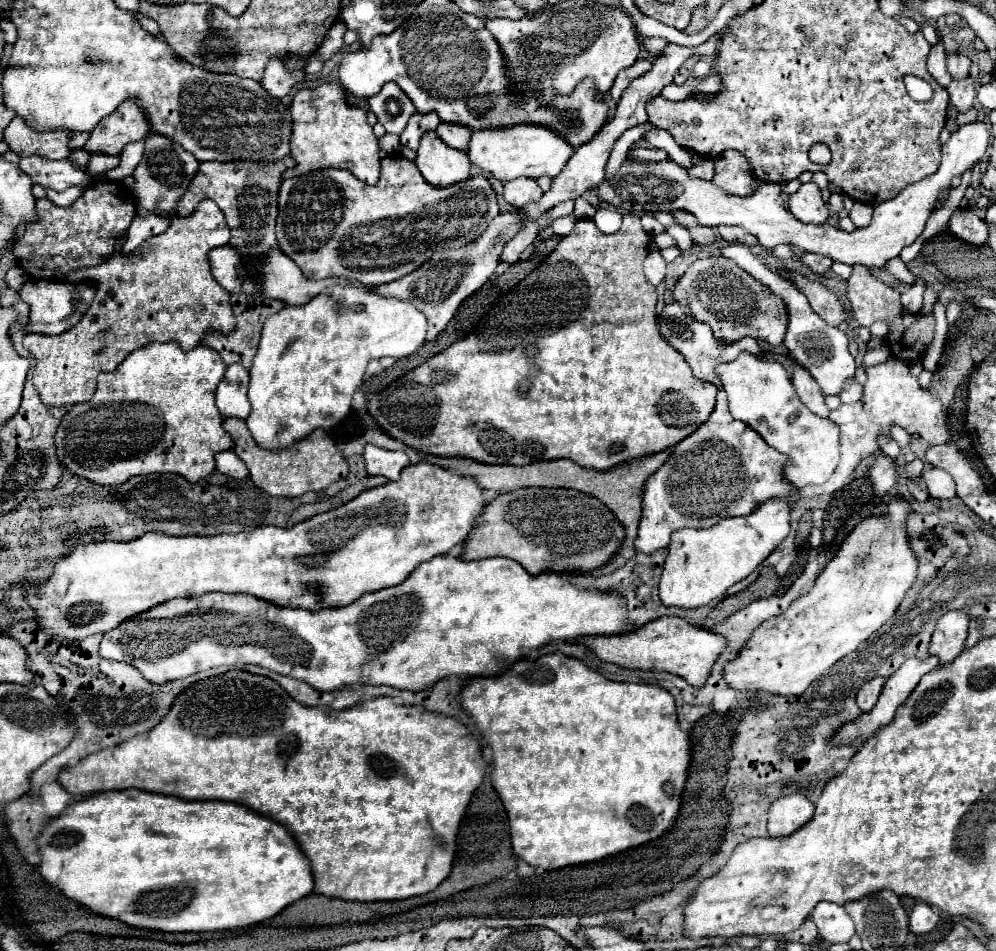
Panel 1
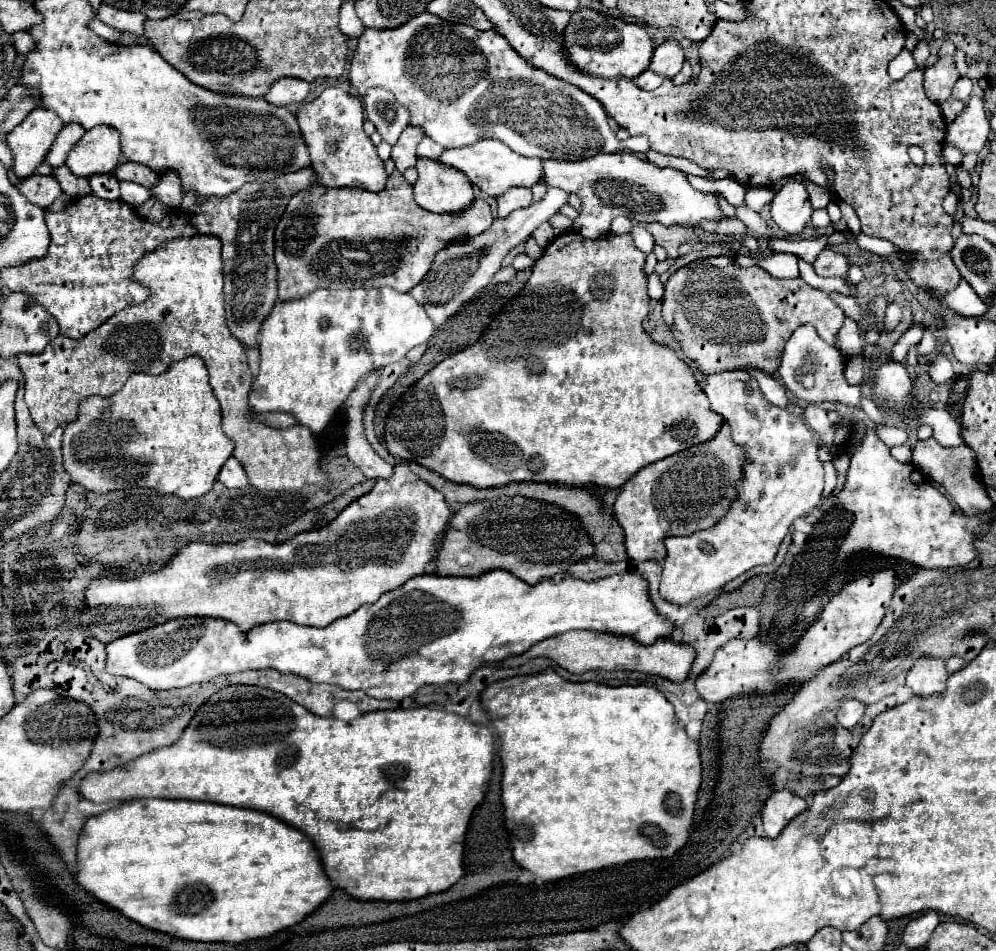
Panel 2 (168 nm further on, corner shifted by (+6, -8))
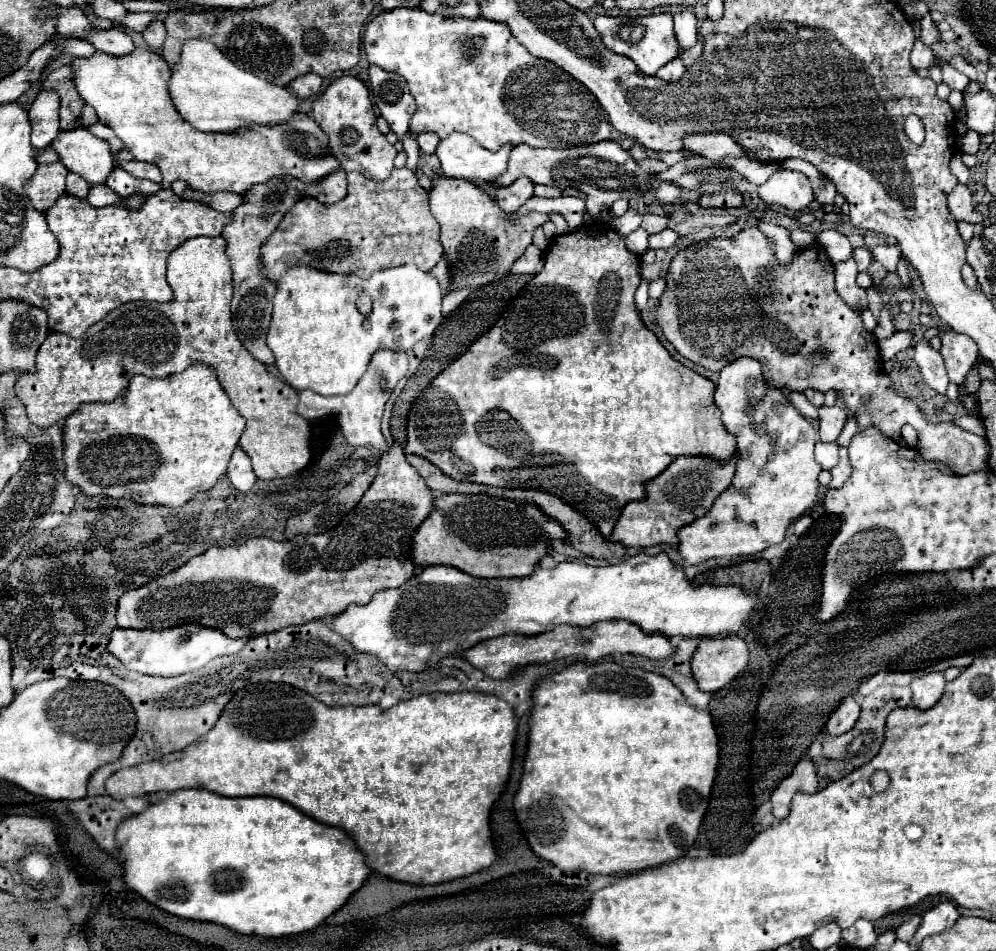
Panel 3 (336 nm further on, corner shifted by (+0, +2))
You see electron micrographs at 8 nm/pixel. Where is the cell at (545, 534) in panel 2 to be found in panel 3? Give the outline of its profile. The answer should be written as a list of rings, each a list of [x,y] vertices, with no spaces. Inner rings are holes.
[[[444,494],[436,498],[436,510],[416,530],[412,556],[418,566],[444,564],[478,578],[530,576],[538,568],[540,558],[552,550],[552,540],[566,540],[566,530],[558,520],[544,514],[534,502],[518,504],[514,500],[494,498],[488,494]]]

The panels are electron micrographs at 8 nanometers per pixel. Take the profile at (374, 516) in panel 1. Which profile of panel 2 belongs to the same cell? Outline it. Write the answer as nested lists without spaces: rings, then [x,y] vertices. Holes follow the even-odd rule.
[[[396,464],[390,480],[376,480],[374,488],[362,498],[354,500],[328,526],[304,532],[286,544],[268,544],[262,540],[242,540],[236,544],[198,544],[184,546],[166,568],[146,572],[140,578],[96,578],[86,590],[86,612],[82,612],[82,626],[104,644],[134,634],[138,630],[154,628],[174,618],[222,618],[234,622],[242,632],[266,622],[290,620],[308,626],[328,626],[336,618],[348,616],[362,604],[376,602],[382,594],[396,590],[406,580],[424,574],[424,568],[434,560],[442,534],[448,528],[452,510],[444,496],[422,482],[408,464]]]

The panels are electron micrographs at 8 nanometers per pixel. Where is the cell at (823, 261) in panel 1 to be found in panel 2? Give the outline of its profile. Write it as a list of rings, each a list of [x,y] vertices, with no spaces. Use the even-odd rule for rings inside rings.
[[[824,248],[818,254],[818,258],[816,258],[816,262],[812,266],[814,266],[818,276],[842,276],[842,278],[846,278],[850,262],[848,262],[848,258],[844,254],[834,252],[832,248]]]

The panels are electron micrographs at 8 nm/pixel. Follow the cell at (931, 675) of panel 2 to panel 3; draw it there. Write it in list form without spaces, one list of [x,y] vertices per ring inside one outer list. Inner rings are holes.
[[[928,672],[920,678],[914,678],[910,688],[914,692],[912,704],[916,708],[932,708],[944,694],[944,686],[946,686],[946,678],[944,672]]]

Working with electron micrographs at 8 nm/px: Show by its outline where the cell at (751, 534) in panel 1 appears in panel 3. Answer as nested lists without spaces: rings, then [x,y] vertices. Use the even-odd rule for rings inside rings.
[[[736,358],[728,362],[718,374],[714,400],[718,408],[722,410],[724,426],[728,428],[728,432],[736,436],[736,442],[738,442],[736,444],[736,450],[738,450],[736,474],[732,478],[730,488],[724,490],[716,498],[716,502],[706,512],[706,516],[678,530],[678,538],[680,538],[678,554],[682,556],[686,566],[702,564],[712,558],[724,558],[732,564],[750,560],[754,554],[780,544],[784,540],[784,534],[790,522],[806,514],[820,500],[818,474],[822,472],[822,466],[814,460],[816,430],[810,420],[806,420],[804,416],[796,412],[796,408],[788,402],[782,390],[772,388],[764,380],[760,362],[752,358]]]

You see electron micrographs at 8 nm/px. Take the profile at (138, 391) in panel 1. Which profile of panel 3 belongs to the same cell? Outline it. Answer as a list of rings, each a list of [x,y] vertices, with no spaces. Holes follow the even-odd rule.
[[[194,362],[184,372],[166,378],[146,378],[136,374],[126,386],[124,394],[120,394],[116,400],[80,404],[76,414],[66,418],[66,478],[90,496],[128,496],[138,504],[162,504],[176,508],[194,498],[198,492],[206,492],[216,484],[216,480],[226,472],[244,428],[246,420],[232,406],[212,366]]]

